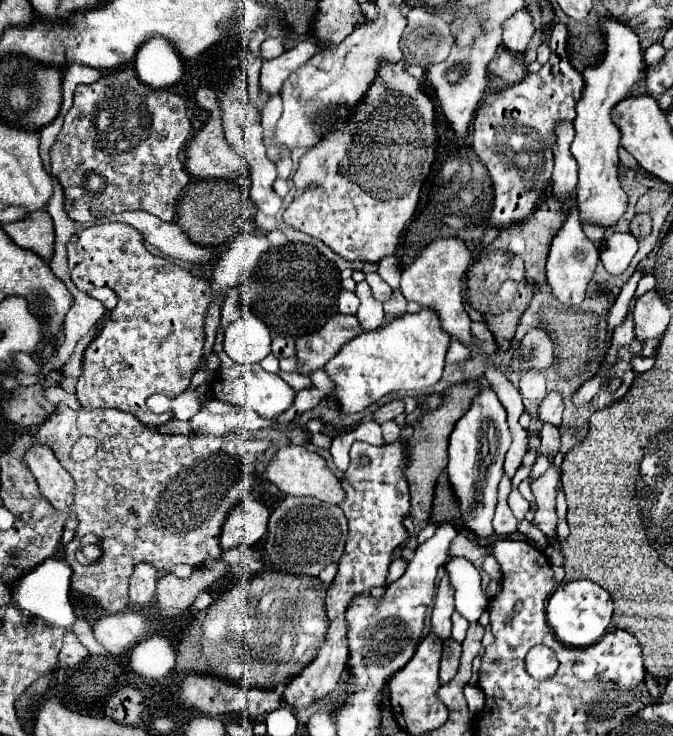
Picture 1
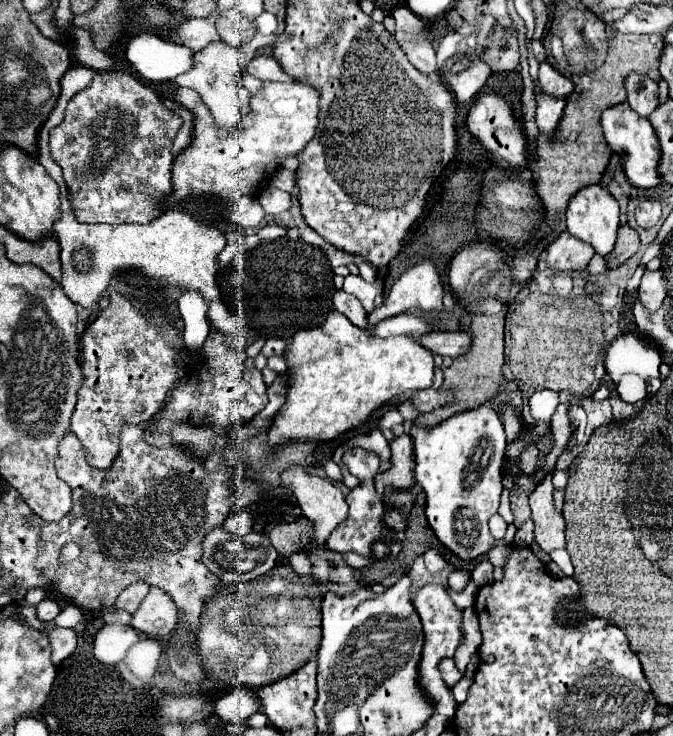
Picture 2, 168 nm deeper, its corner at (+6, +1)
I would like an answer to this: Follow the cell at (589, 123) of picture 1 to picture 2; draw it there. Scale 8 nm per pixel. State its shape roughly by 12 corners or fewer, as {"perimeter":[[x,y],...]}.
{"perimeter":[[604,186],[576,192],[568,232],[610,254],[620,204]]}

